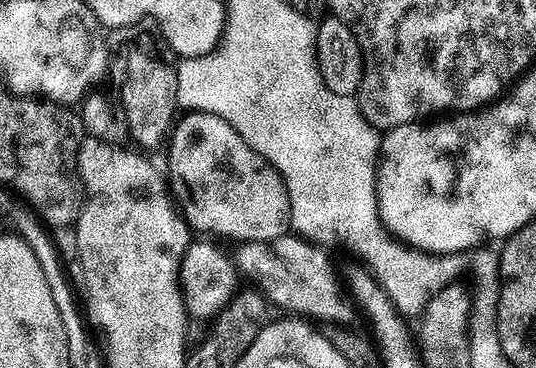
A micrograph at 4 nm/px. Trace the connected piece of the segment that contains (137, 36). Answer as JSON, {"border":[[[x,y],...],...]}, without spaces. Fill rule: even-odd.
{"border":[[[142,24],[130,25],[114,30],[113,37],[121,48],[127,52],[127,86],[123,89],[121,108],[129,123],[131,141],[140,150],[148,151],[164,140],[177,117],[177,75],[172,62],[162,61],[157,54],[151,53],[155,45],[151,42],[150,28]]]}

